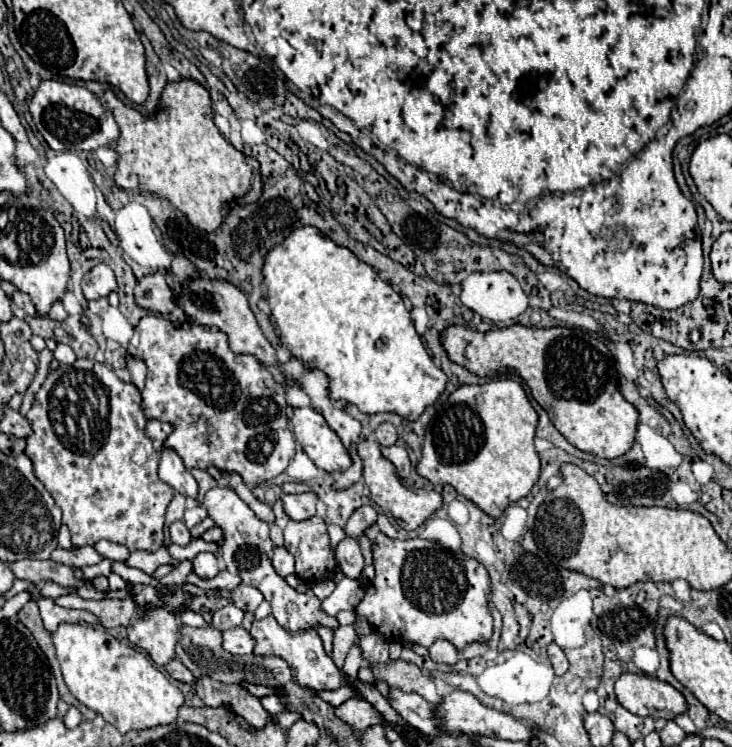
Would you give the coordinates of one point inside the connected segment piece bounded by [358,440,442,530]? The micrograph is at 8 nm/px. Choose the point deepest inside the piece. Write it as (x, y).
(386, 489)

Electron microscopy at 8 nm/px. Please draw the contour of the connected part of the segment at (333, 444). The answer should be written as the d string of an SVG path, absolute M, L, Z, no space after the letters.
M296 408L290 422L294 424L296 440L318 468L326 472L344 472L352 466L348 450L322 414L312 408Z

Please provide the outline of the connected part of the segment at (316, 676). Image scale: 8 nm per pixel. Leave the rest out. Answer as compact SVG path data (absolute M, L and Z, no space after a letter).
M268 616L264 620L254 620L250 634L256 640L256 650L254 654L262 654L262 656L280 656L284 658L294 670L296 670L296 682L300 682L302 686L312 686L314 690L338 690L342 686L342 678L338 668L334 666L332 658L326 654L320 636L316 634L316 630L306 628L306 630L298 630L298 632L290 632L286 628L282 628L274 616Z

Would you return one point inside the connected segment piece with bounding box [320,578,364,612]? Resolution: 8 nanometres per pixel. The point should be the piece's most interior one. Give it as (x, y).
(348, 593)

